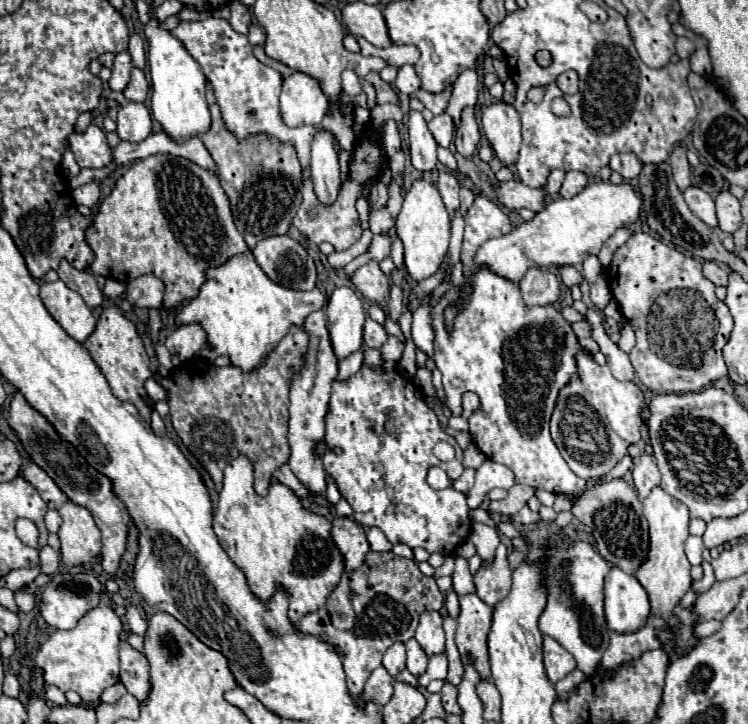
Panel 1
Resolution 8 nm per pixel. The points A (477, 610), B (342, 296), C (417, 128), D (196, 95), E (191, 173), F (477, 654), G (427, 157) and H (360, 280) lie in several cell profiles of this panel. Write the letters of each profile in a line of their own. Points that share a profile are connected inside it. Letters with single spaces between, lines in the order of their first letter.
A F
B
C G
D
E
H

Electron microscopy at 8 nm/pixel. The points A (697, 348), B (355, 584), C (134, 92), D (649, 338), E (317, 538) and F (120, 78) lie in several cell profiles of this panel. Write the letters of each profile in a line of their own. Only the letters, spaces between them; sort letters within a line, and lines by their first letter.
A D
B
C
E
F

